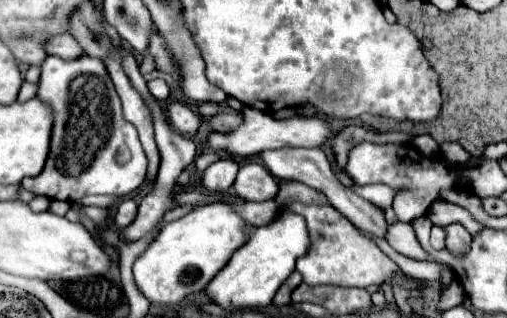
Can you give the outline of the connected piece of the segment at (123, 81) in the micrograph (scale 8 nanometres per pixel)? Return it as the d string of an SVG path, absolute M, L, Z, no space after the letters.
M113 53L113 57L107 57L103 59L103 63L107 65L109 69L109 75L115 83L115 89L121 97L121 103L123 103L123 117L127 117L129 123L133 123L139 131L139 139L141 139L141 145L147 153L147 159L149 159L149 167L147 167L147 179L153 183L155 177L157 177L157 169L159 169L159 163L161 163L161 155L159 155L159 149L155 145L155 139L153 139L153 125L151 125L151 115L149 111L145 109L145 103L143 99L135 93L135 89L131 87L131 81L129 77L123 73L123 67L121 67L121 57L119 53Z

